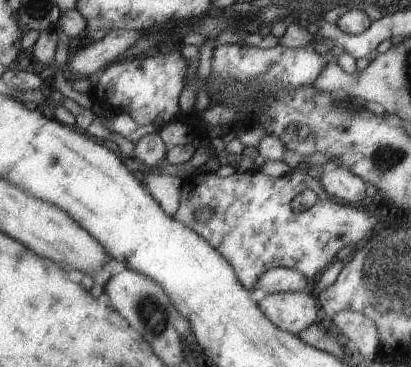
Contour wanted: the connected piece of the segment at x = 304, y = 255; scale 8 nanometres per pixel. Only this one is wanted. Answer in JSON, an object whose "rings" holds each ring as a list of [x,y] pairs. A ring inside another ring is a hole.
{"rings":[[[298,167],[292,168],[278,178],[265,175],[260,169],[253,169],[243,173],[234,172],[227,177],[220,177],[216,175],[216,172],[196,171],[184,176],[181,180],[180,205],[173,215],[174,219],[204,237],[216,251],[224,256],[224,259],[228,259],[240,283],[250,291],[256,289],[256,281],[270,269],[292,268],[303,273],[306,278],[314,277],[318,271],[322,273],[327,271],[335,254],[342,247],[362,242],[362,239],[365,239],[373,226],[378,223],[378,217],[369,212],[368,208],[356,209],[354,205],[335,201],[326,193],[321,180],[312,178],[308,173],[302,173]],[[305,189],[314,191],[317,200],[308,210],[294,213],[290,205],[292,199]],[[200,207],[212,209],[210,221],[202,223],[194,217],[194,213]]]}

